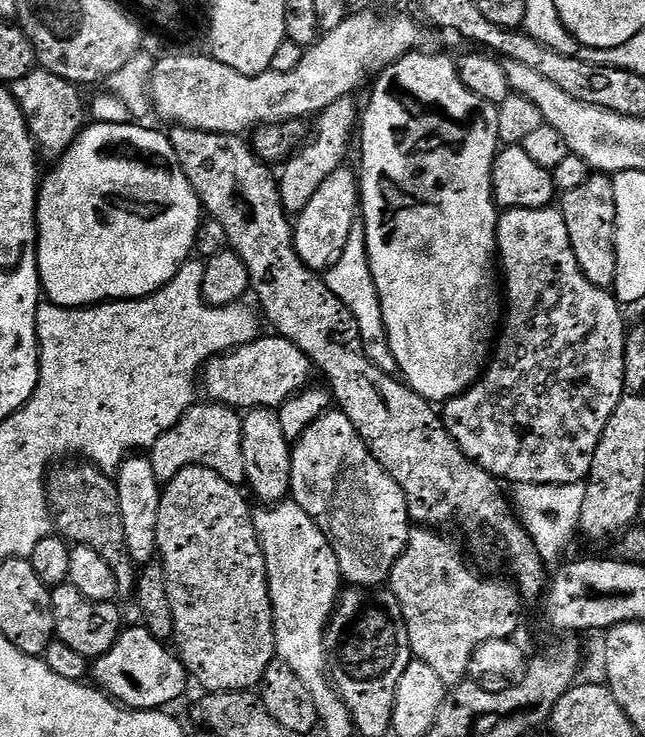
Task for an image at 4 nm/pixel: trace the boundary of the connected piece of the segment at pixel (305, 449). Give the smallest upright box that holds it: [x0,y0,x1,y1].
[290,412,414,590]

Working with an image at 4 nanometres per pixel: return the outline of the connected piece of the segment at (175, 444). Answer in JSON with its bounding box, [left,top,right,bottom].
[150,402,246,486]

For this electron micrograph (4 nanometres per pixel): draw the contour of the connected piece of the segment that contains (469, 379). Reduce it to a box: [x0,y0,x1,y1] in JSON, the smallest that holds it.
[358,50,502,406]

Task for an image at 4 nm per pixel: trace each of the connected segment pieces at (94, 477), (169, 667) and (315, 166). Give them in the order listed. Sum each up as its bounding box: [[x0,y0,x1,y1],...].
[[46,463,138,597],[90,626,190,712],[277,96,360,216]]

